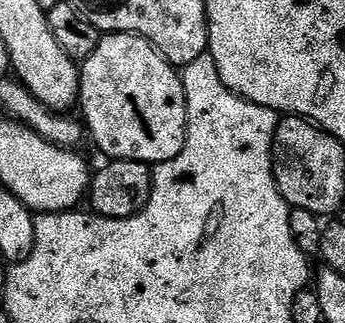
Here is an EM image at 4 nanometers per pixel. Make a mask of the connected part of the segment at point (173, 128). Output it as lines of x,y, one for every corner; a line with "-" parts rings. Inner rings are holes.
106,34
101,39
101,43
95,48
95,52
91,52
89,58
84,59
81,71
81,97
79,99
79,110
85,113
83,117
84,125
87,127
87,134
97,141
97,146
106,155
109,160
122,158
123,160
135,160
136,162
148,162
156,164
166,162
175,156
179,156
179,152
185,146
185,129
189,127
187,124
187,100
183,92
183,84
181,83
180,73
171,65
168,60
162,56
153,45
145,38
140,38
137,34

